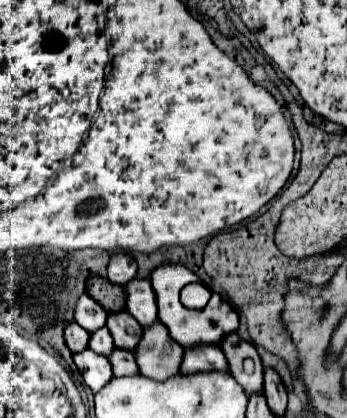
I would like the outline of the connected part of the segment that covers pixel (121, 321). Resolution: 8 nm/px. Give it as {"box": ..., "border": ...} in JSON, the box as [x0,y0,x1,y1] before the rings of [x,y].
{"box":[108,312,142,352],"border":[[[114,312],[108,316],[108,330],[114,338],[116,348],[134,352],[140,338],[142,338],[142,326],[134,322],[134,318],[128,312]]]}

